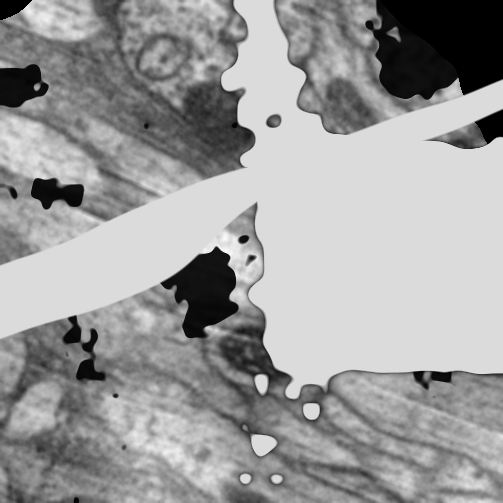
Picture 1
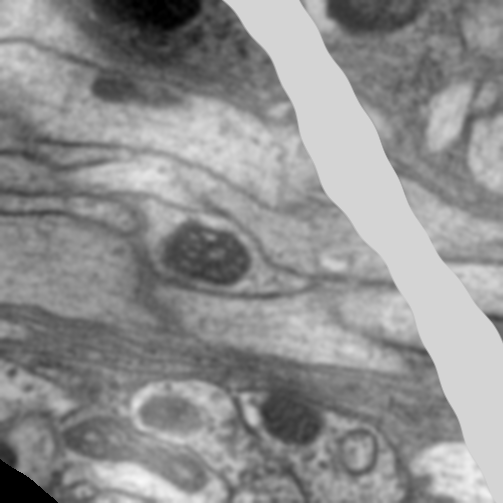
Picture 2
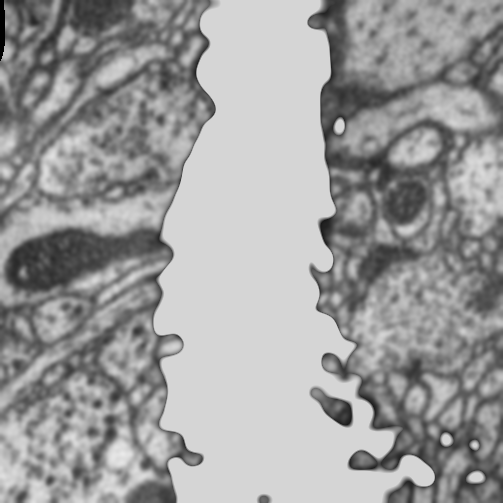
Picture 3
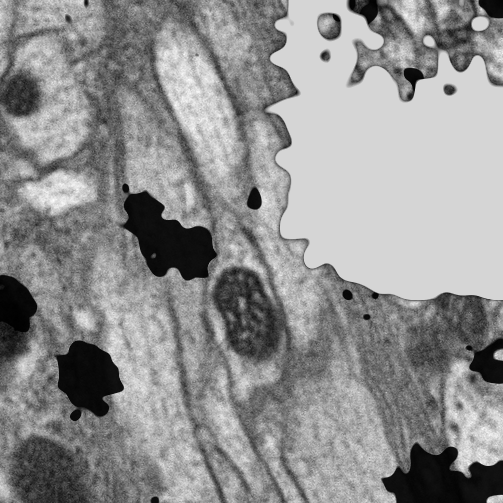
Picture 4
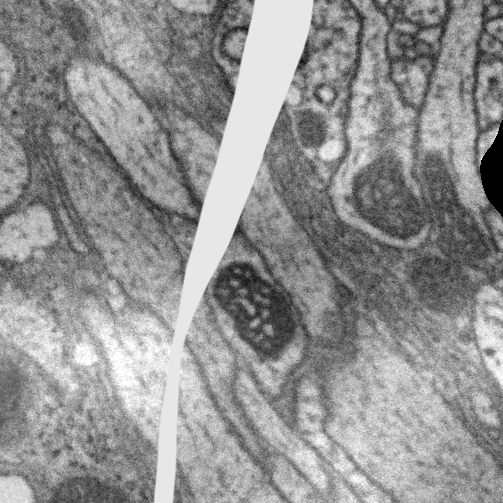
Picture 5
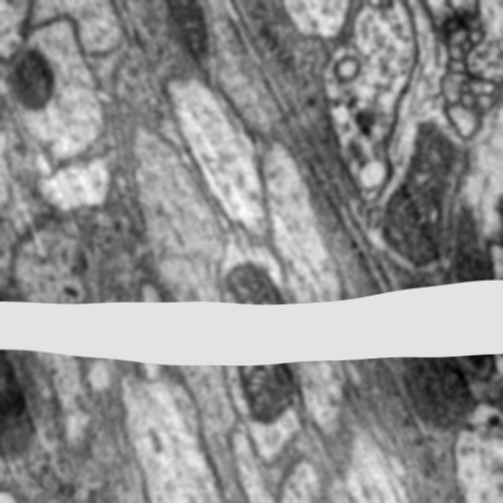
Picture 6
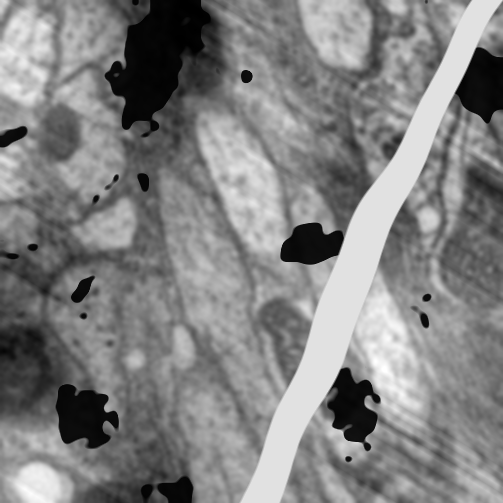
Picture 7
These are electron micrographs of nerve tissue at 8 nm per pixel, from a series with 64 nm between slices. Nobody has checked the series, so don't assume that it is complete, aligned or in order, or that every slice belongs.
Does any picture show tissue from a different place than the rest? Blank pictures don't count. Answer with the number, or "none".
3

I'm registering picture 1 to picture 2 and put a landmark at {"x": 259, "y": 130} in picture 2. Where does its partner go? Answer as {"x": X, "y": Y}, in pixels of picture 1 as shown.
{"x": 166, "y": 447}

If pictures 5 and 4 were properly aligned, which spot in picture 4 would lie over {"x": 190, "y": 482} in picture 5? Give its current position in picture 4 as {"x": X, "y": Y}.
{"x": 139, "y": 468}

